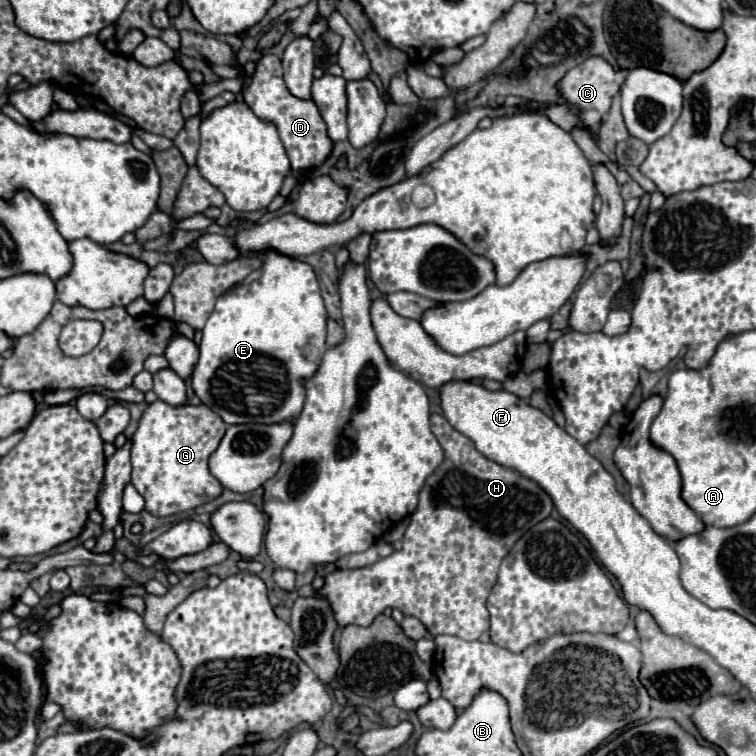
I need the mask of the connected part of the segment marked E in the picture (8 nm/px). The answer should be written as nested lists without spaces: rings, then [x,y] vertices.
[[[265,256],[265,264],[217,298],[215,310],[201,330],[199,362],[191,376],[199,400],[217,412],[225,424],[281,424],[295,422],[305,400],[305,382],[317,372],[327,350],[327,312],[319,292],[317,276],[309,264],[285,260],[285,256]]]

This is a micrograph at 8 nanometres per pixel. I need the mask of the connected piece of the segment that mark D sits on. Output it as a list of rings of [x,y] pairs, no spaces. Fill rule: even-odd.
[[[267,54],[257,62],[253,82],[245,90],[243,98],[245,98],[247,106],[255,112],[257,118],[277,126],[279,138],[287,150],[291,168],[295,172],[321,166],[331,156],[333,140],[327,134],[327,124],[323,122],[323,118],[317,110],[317,104],[313,100],[301,100],[289,92],[289,88],[283,82],[283,68],[281,68],[281,60],[277,56]]]

